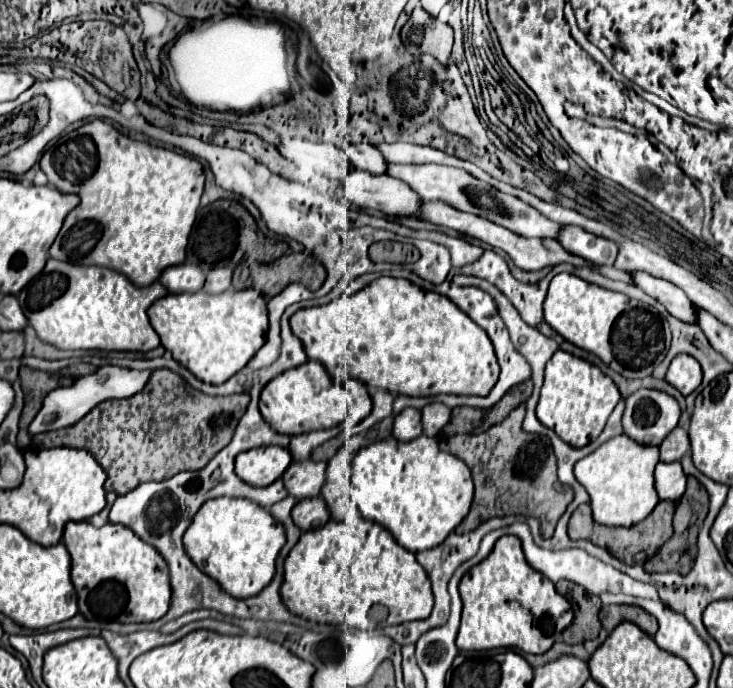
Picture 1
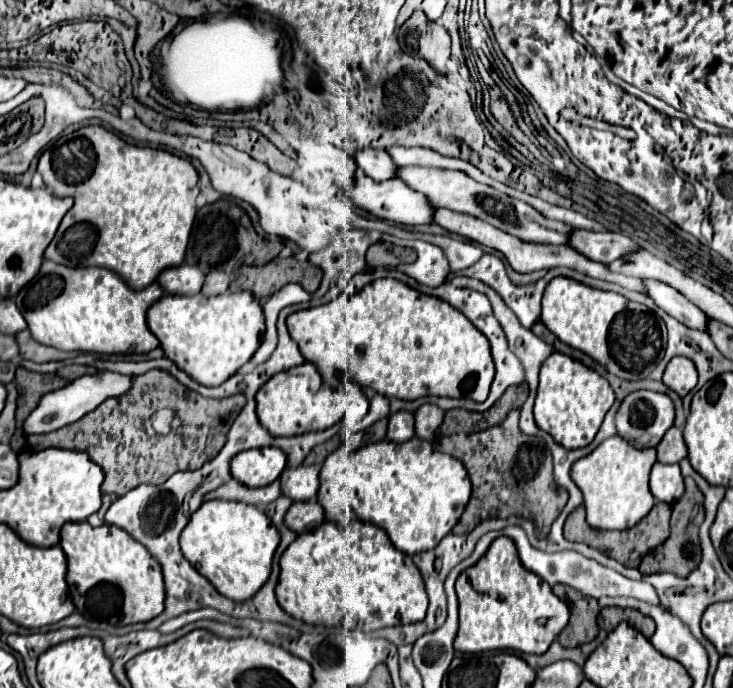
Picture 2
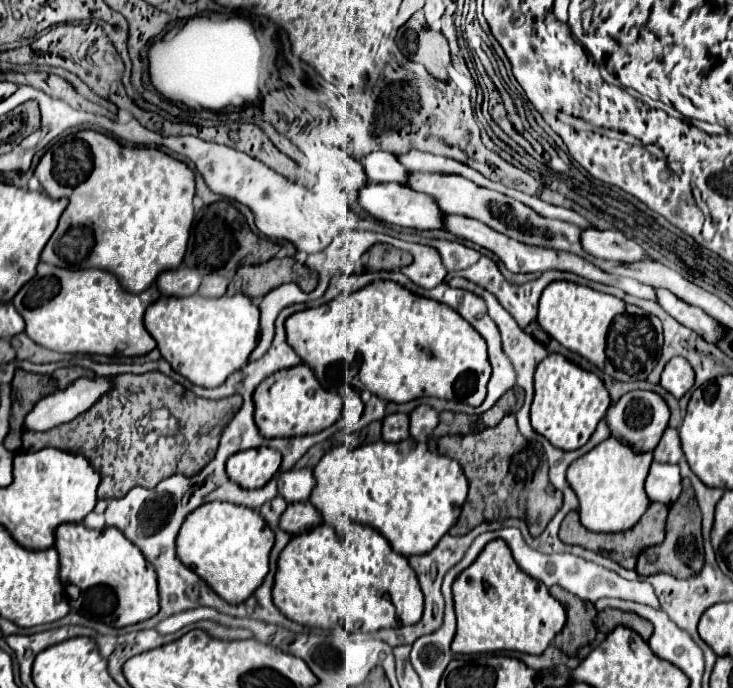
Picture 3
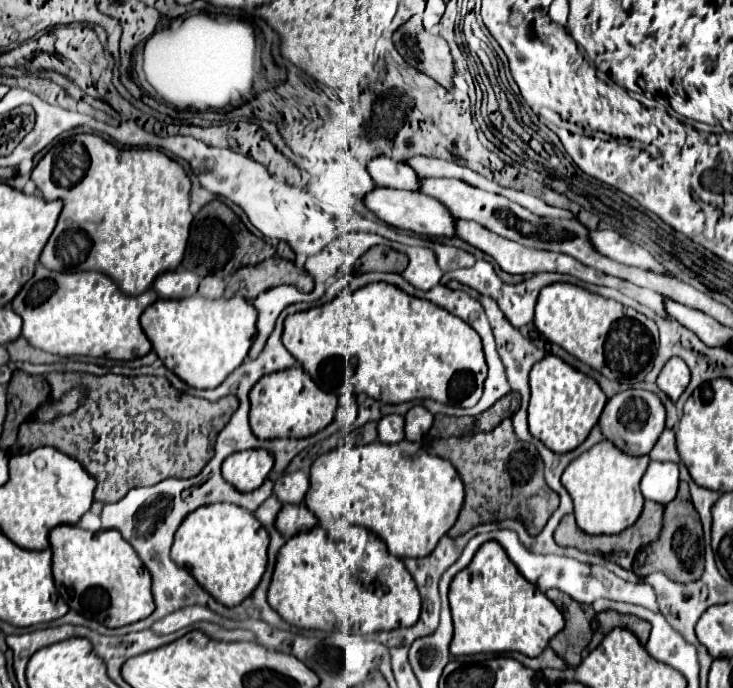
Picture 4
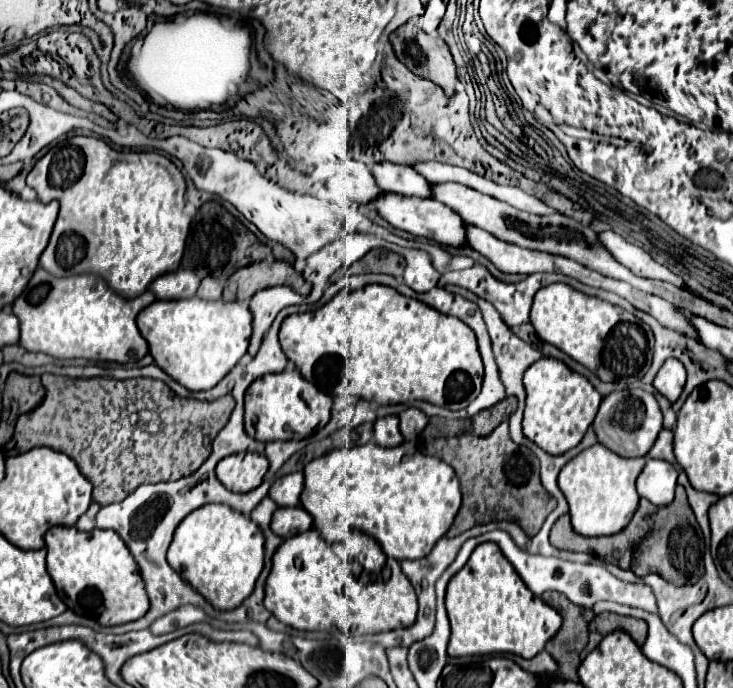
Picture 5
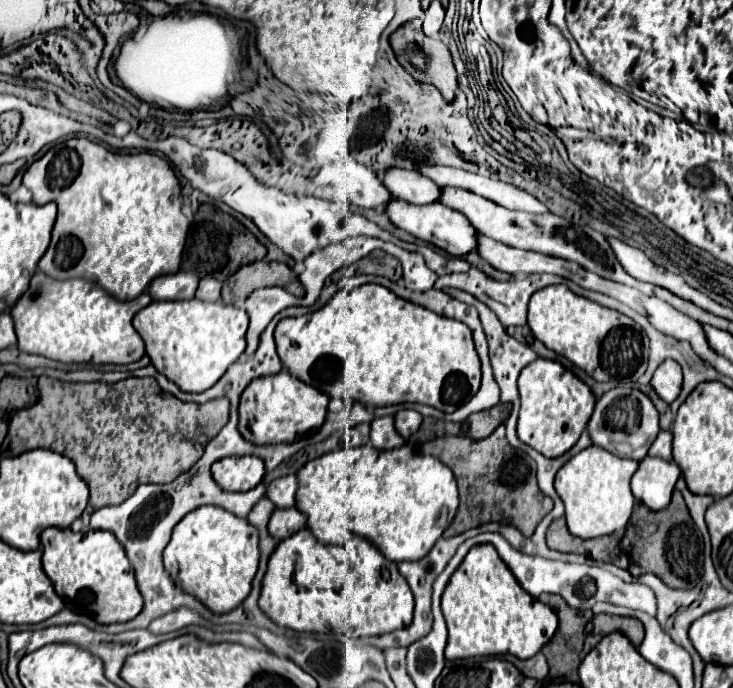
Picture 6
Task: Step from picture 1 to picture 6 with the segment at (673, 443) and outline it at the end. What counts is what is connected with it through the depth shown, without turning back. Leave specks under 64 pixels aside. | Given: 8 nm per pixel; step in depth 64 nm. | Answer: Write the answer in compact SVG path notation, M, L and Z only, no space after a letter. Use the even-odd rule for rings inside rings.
M662 430L654 440L648 456L658 456L662 460L672 460L672 432Z

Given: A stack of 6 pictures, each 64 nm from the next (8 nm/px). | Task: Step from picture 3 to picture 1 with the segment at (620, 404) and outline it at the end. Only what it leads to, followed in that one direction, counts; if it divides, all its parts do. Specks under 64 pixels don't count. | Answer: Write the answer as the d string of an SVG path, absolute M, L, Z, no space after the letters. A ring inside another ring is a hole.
M638 390L626 398L626 410L622 418L624 432L640 442L658 446L678 424L678 402L660 390Z

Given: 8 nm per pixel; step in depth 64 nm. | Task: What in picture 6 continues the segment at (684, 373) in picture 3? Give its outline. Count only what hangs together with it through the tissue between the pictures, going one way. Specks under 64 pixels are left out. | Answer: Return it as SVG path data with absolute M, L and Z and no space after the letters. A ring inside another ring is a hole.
M674 360L662 362L662 364L658 366L658 370L654 372L650 384L654 386L656 394L658 394L664 402L672 404L672 402L678 398L680 390L682 390L682 368L680 368L680 364L674 362Z

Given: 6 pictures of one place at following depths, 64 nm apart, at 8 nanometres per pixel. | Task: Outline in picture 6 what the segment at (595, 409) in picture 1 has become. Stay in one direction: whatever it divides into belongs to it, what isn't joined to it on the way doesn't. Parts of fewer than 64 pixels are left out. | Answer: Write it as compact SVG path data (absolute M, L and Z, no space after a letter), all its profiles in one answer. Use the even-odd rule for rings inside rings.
M538 358L522 370L518 378L518 390L522 398L518 438L548 458L568 452L592 416L592 408L596 406L594 392L560 362L546 358Z

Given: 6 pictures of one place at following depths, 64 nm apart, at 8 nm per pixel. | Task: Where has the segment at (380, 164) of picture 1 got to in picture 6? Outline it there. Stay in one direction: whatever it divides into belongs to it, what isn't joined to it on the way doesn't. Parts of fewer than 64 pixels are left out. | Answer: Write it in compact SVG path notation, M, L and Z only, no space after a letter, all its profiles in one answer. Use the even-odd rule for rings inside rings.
M388 168L388 172L382 172L382 182L394 198L406 202L430 204L440 198L440 188L418 170Z

